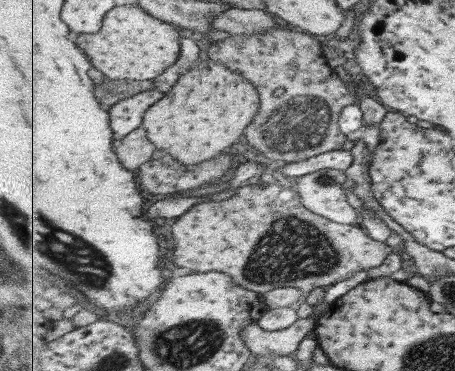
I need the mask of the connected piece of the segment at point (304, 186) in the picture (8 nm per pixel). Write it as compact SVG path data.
M322 169L299 178L298 193L310 211L338 223L357 225L363 216L350 205L345 190L347 181L344 171Z

